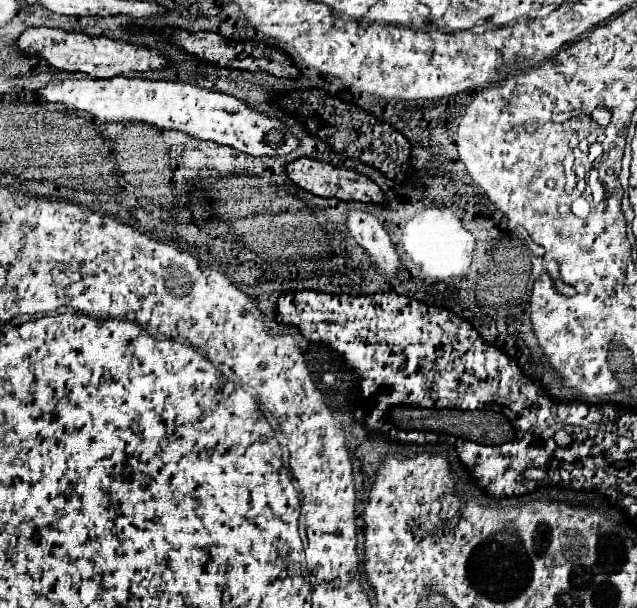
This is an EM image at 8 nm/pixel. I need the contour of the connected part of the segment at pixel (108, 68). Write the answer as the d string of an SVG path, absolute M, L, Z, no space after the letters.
M29 27L25 29L19 39L17 47L25 57L43 57L53 67L63 71L85 71L91 77L113 77L131 71L149 71L149 69L163 69L169 67L169 61L145 47L135 47L123 41L111 41L107 37L89 37L83 33L71 33L63 29L49 29L49 27Z

